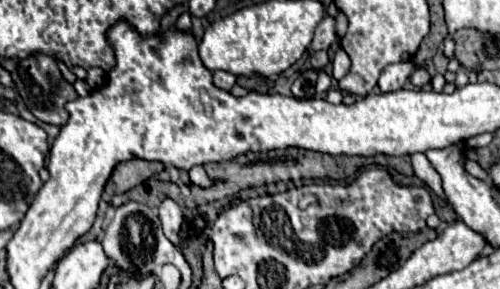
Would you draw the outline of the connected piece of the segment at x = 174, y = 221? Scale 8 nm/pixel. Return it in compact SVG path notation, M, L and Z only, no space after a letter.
M164 199L158 207L158 217L162 221L162 229L164 229L164 235L174 243L178 245L178 231L180 231L180 225L182 225L182 209L180 205L174 201L174 199Z

